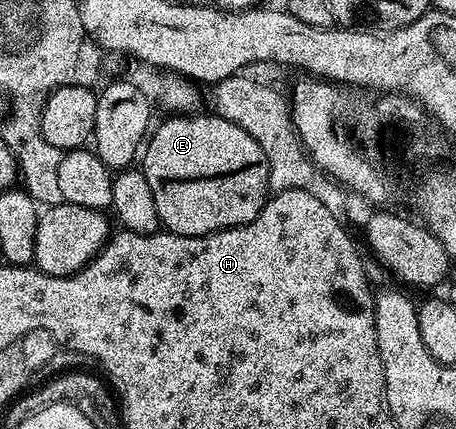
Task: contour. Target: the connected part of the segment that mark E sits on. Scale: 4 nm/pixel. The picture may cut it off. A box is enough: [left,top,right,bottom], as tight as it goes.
[140,113,268,235]

